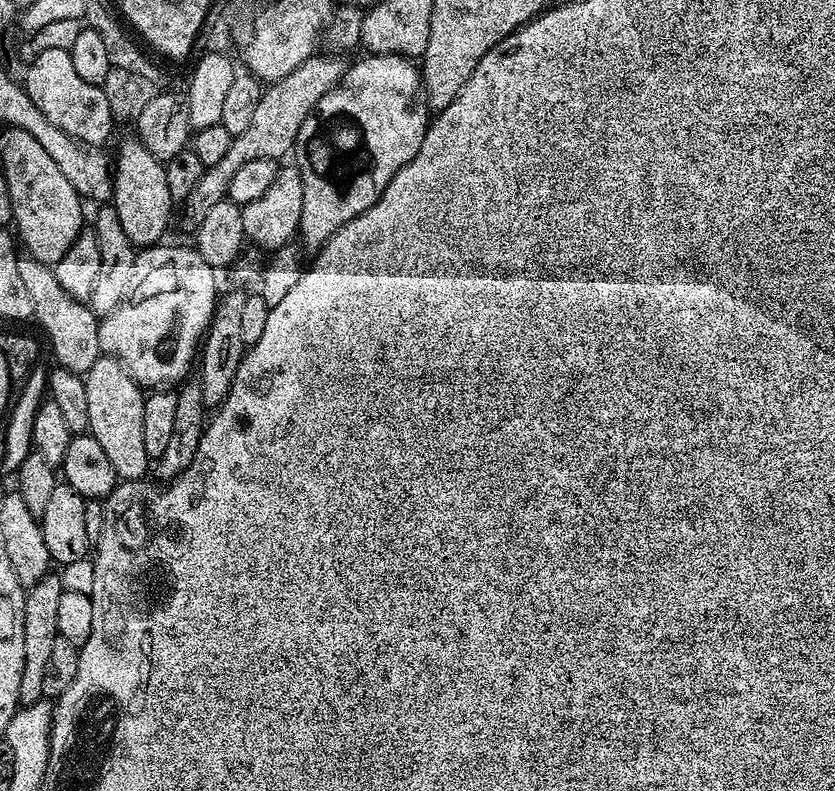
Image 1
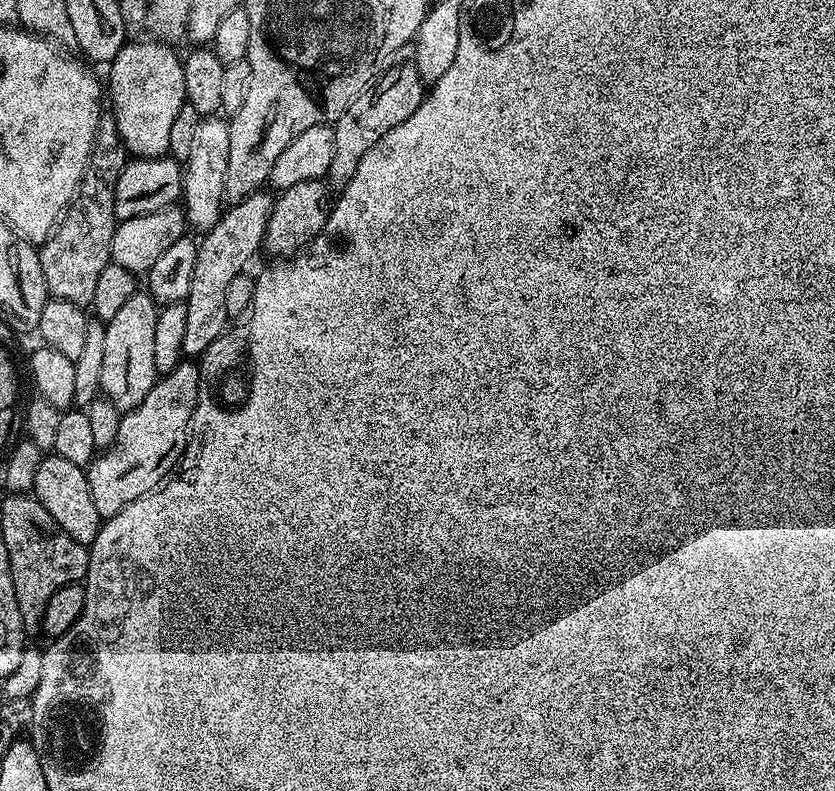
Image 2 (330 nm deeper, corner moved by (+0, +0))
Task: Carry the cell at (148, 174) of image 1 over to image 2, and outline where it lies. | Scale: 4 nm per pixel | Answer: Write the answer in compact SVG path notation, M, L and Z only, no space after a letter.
M137 39L125 42L118 54L110 61L106 92L112 95L110 111L116 119L116 129L124 143L124 159L133 164L163 163L167 159L170 146L170 129L178 110L186 102L186 82L184 81L184 65L181 57L176 57L175 47L161 44L159 40Z

